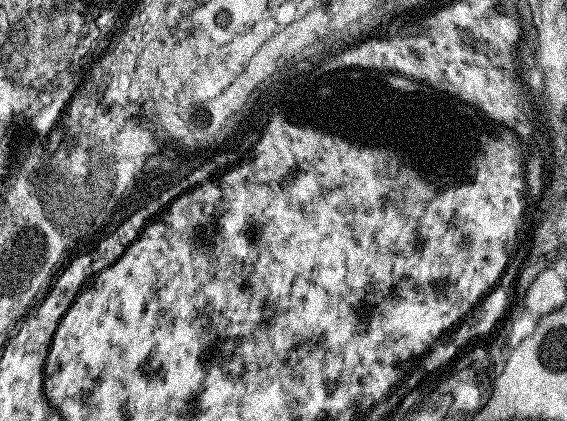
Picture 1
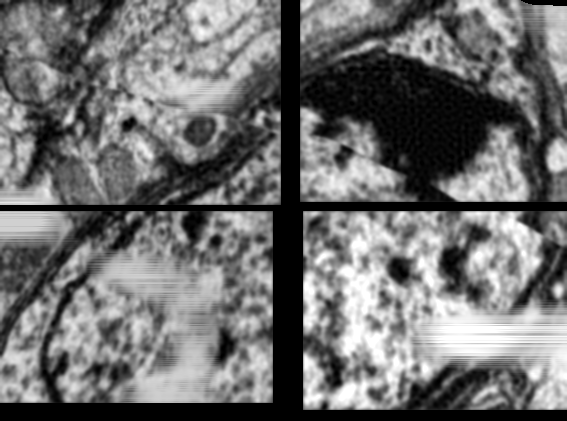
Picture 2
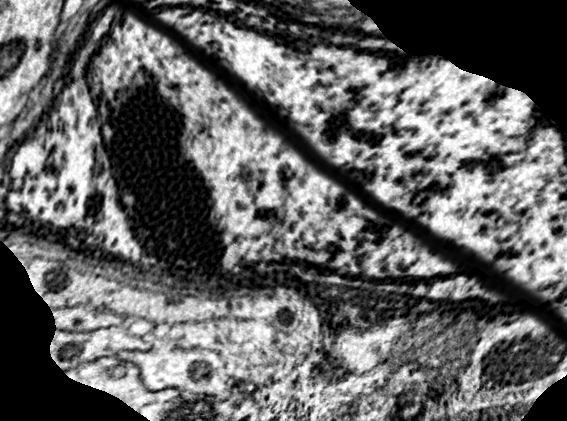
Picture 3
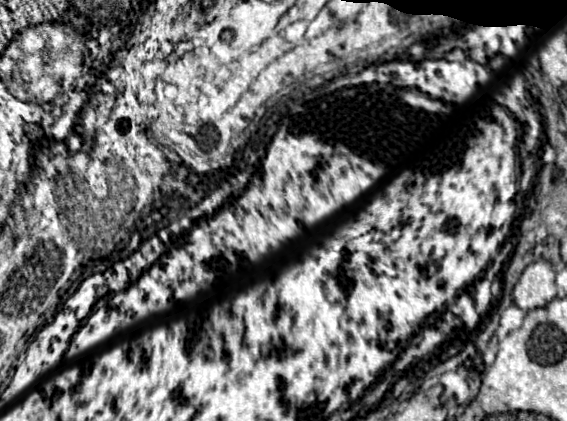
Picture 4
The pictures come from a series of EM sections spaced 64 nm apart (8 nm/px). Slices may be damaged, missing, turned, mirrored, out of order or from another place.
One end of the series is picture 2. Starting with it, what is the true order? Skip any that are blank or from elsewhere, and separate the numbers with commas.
2, 4, 1, 3

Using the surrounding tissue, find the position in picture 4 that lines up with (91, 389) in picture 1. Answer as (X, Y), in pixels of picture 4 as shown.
(79, 380)

